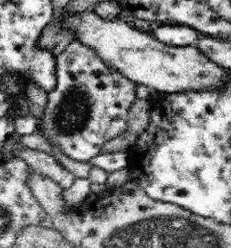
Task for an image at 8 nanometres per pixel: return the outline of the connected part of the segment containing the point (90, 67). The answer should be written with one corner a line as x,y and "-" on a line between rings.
75,38
55,59
58,83
54,91
48,93
43,116
37,120
40,123
37,132
67,157
81,163
89,162
99,155
107,141
126,131
137,83
105,63
81,38

